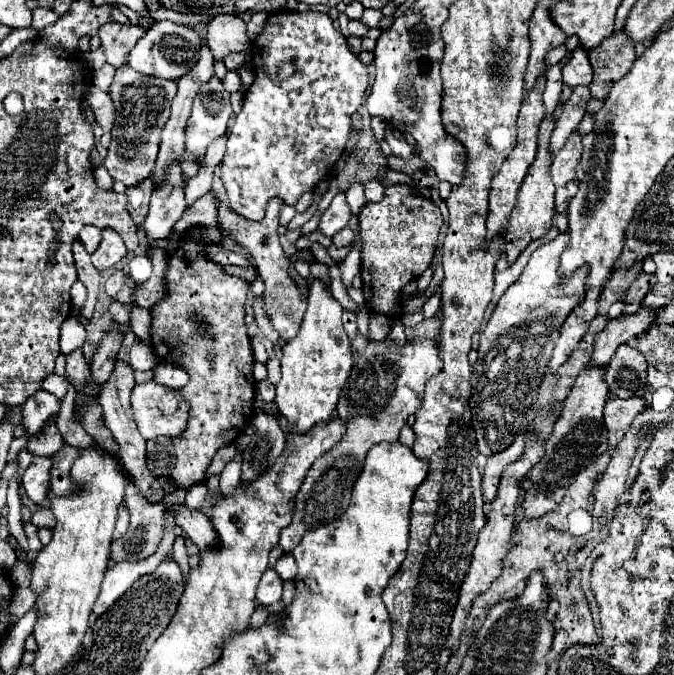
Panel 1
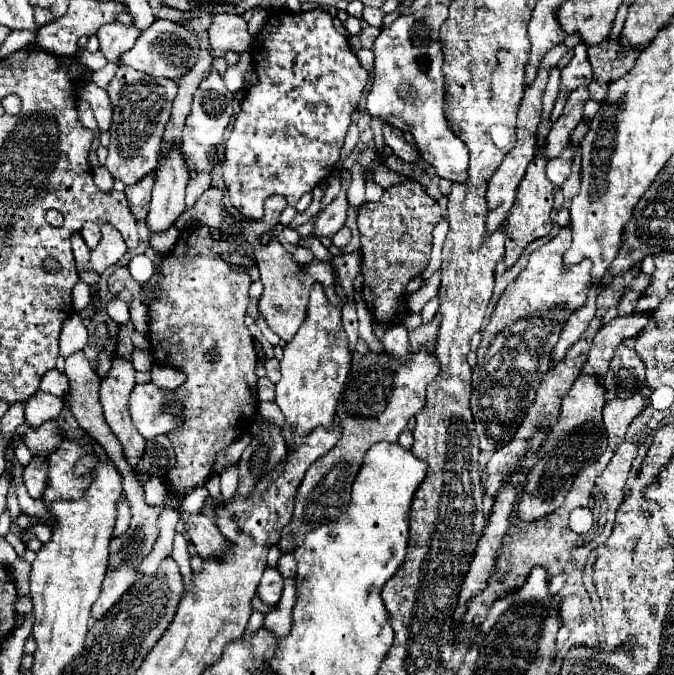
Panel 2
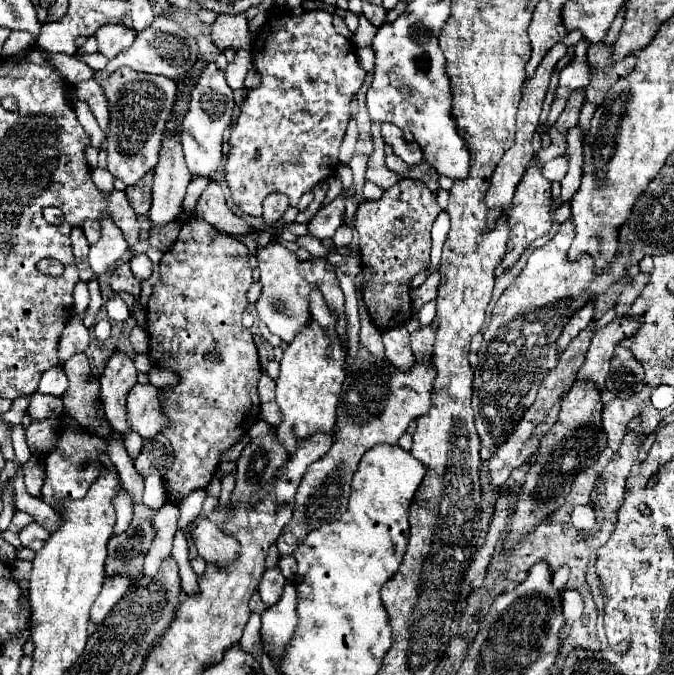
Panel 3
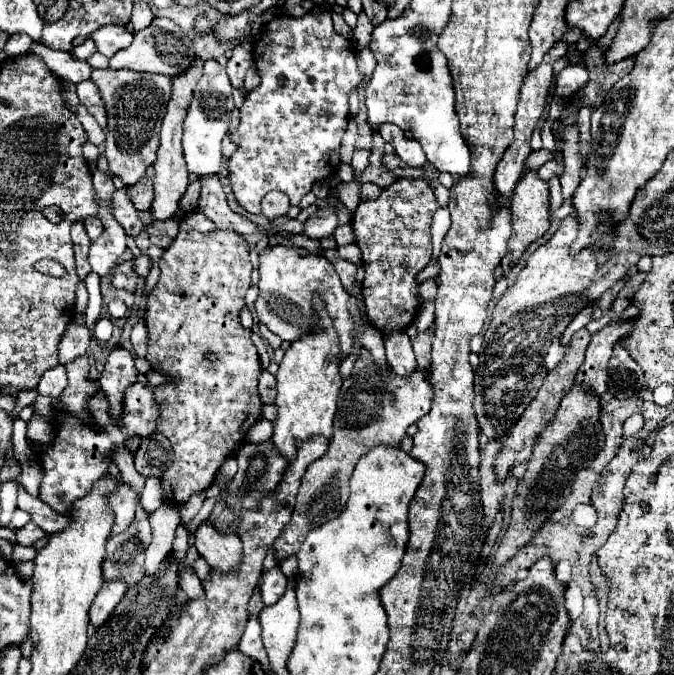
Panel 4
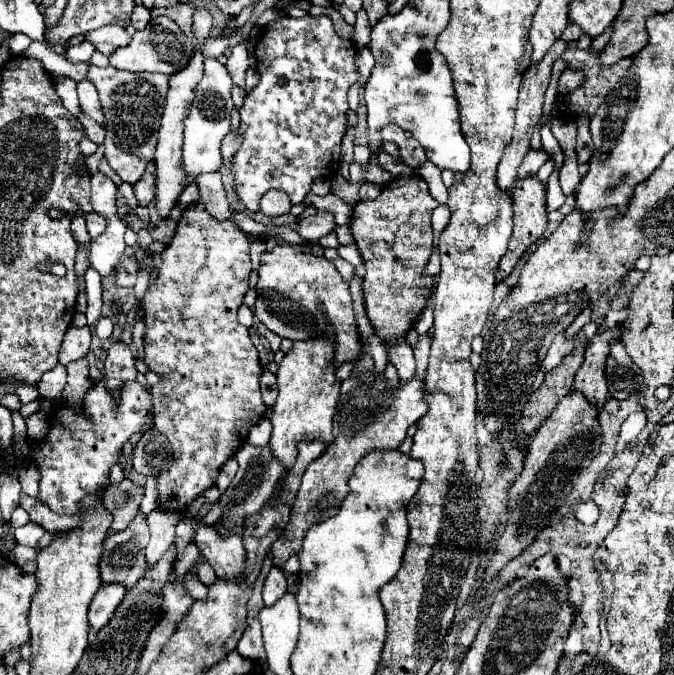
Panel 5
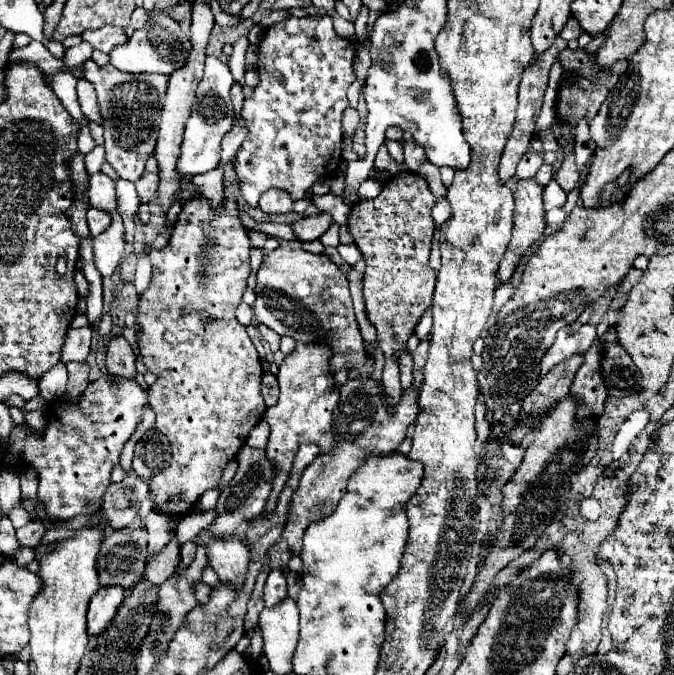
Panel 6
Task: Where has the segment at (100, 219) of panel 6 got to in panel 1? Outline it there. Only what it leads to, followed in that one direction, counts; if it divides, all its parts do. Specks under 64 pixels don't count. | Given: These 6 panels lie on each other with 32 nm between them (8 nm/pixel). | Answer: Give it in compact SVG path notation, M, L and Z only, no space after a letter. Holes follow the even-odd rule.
M84 226L82 232L80 232L80 242L92 254L98 248L98 242L100 242L100 230L96 226Z

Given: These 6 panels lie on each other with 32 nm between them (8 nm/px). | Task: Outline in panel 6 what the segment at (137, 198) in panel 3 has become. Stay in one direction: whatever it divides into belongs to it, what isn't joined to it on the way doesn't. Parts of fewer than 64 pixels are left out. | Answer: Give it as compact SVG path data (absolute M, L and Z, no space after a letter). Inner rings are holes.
M150 156L142 178L136 182L136 192L140 202L148 204L156 196L156 190L158 190L158 162L154 156Z

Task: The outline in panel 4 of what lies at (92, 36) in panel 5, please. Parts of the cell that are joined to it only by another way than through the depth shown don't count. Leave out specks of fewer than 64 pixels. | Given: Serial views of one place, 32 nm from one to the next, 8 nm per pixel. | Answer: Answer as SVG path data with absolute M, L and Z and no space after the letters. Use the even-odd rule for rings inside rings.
M102 26L90 38L96 42L98 52L112 58L118 50L130 46L132 42L132 32L126 26Z

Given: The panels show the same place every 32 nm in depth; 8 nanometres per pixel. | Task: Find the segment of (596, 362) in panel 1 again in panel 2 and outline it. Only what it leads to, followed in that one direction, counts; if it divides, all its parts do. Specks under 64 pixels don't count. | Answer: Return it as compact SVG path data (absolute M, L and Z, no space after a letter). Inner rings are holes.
M648 312L630 314L630 316L616 316L614 320L610 320L594 336L592 350L588 354L588 362L582 368L582 372L604 376L606 370L608 370L608 364L610 364L614 352L616 352L616 348L624 340L638 336L646 324L648 324Z

